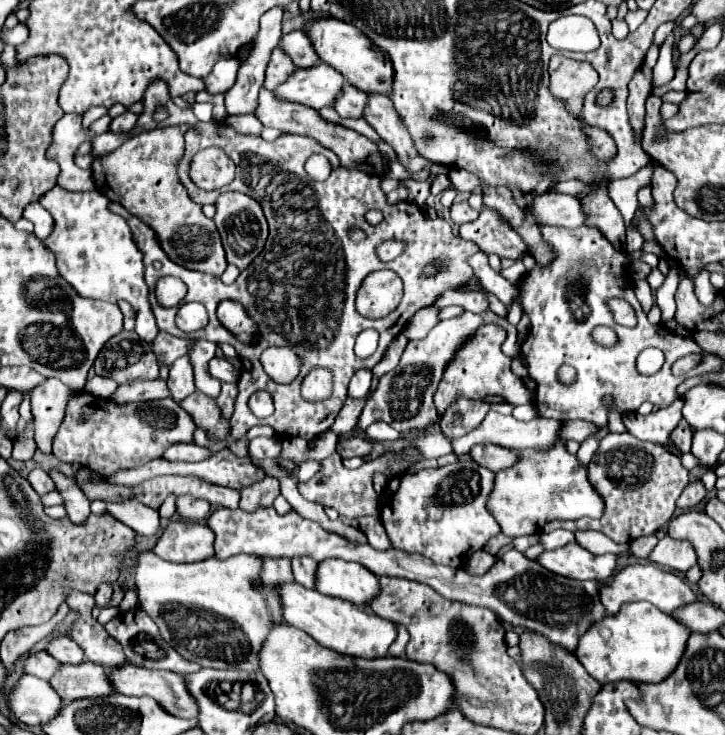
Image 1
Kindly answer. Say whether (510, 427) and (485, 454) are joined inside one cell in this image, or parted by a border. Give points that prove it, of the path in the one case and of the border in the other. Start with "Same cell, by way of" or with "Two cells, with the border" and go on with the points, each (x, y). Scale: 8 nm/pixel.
Two cells, with the border (467, 457), (467, 455), (470, 453), (470, 450), (475, 445), (478, 444), (500, 445), (501, 447), (511, 448), (513, 451), (517, 452)

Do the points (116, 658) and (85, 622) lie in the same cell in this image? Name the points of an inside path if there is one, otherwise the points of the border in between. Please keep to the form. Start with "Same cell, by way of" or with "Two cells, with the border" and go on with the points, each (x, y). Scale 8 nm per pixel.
Same cell, by way of (94, 645)

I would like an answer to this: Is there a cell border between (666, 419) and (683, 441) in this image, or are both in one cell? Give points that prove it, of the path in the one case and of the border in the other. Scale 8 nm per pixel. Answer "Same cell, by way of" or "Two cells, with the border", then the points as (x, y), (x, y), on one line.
Two cells, with the border (675, 449), (674, 443), (671, 439), (671, 433), (673, 432), (673, 429), (675, 429), (675, 427), (677, 427), (677, 425), (681, 422), (682, 418)

